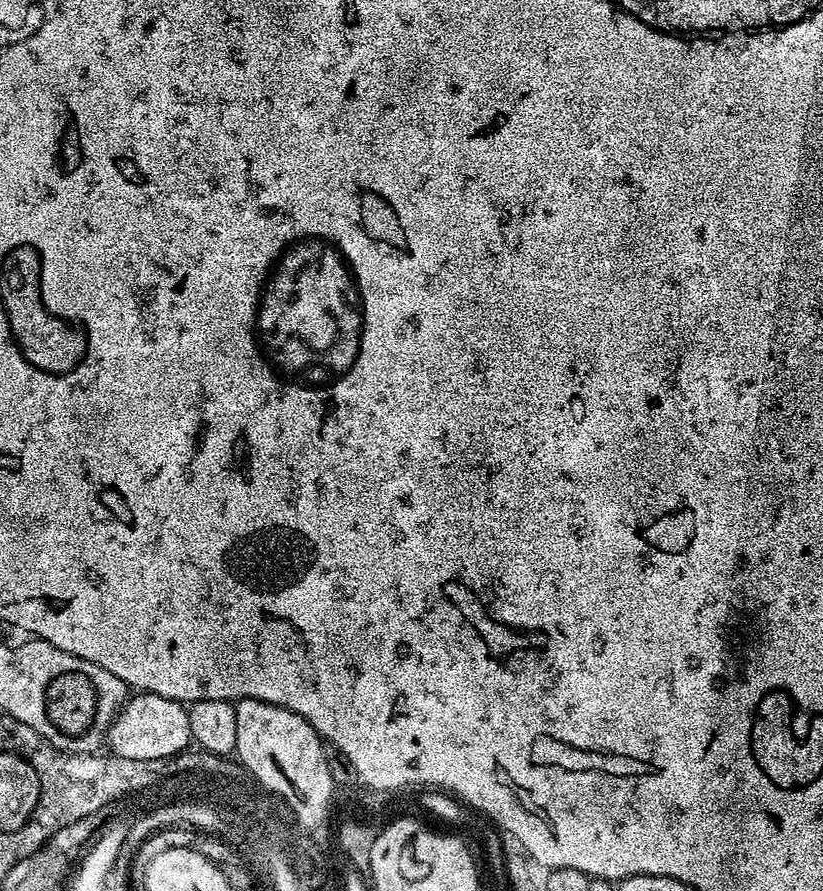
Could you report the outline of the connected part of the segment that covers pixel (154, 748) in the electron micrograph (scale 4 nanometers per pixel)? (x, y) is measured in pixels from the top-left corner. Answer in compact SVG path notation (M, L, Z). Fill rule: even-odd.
M149 692L129 695L115 722L108 727L106 737L107 747L112 747L111 755L147 762L164 762L185 751L192 743L188 708L179 700L162 698Z

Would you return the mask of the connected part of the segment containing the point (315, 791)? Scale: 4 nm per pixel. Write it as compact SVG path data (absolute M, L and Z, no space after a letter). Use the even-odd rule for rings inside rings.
M237 700L236 706L236 751L240 753L241 764L247 769L253 778L260 783L266 790L275 790L275 792L284 792L284 798L294 802L295 812L300 812L300 820L320 820L324 816L324 804L329 804L332 799L326 795L334 785L330 766L326 762L324 753L325 741L294 710L286 710L282 706L274 706L270 702L261 700Z

